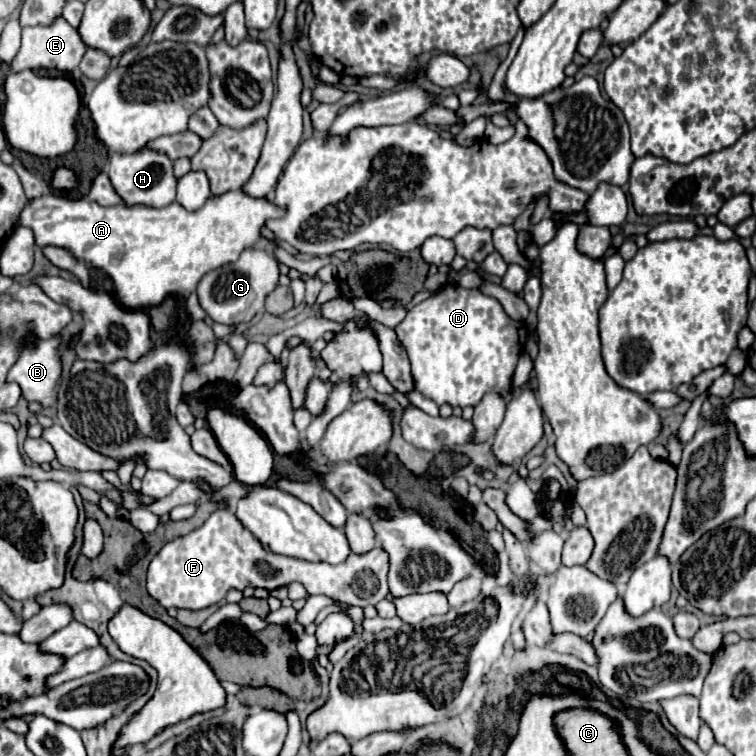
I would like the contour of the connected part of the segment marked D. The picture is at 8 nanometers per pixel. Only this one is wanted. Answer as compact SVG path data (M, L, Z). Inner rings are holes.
M452 283L446 285L440 291L440 295L414 305L406 313L404 321L396 327L396 335L408 353L416 391L432 399L436 405L446 403L450 407L464 409L480 403L480 399L488 391L496 391L500 395L514 391L512 375L514 375L518 357L524 351L526 325L522 321L510 319L498 299L486 297L478 289L464 289Z

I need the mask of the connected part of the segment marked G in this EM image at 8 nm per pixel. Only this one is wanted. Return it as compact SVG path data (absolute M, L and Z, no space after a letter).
M244 249L234 263L222 265L204 275L202 281L198 283L196 293L202 309L214 323L240 325L252 321L254 315L262 311L266 295L278 287L278 277L280 265L270 253L262 249Z

